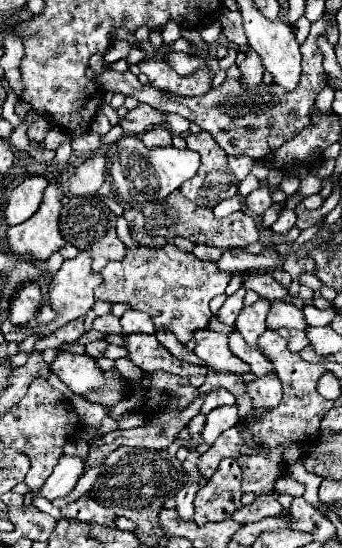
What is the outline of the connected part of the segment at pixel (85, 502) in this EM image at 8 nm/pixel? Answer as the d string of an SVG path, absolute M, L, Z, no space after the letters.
M82 496L76 502L68 504L66 508L62 508L62 514L66 518L76 518L76 520L86 520L86 522L92 520L104 526L114 526L114 518L116 518L116 514L110 508L98 506L90 496Z

